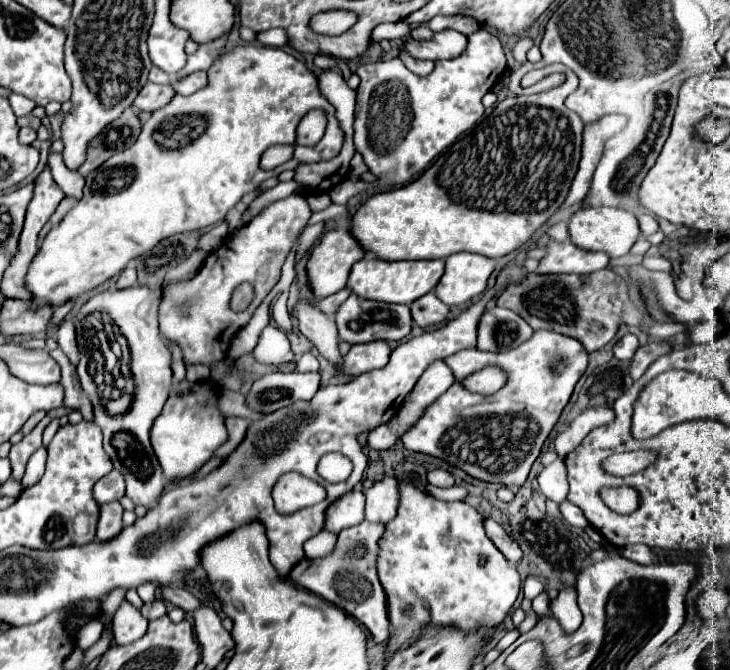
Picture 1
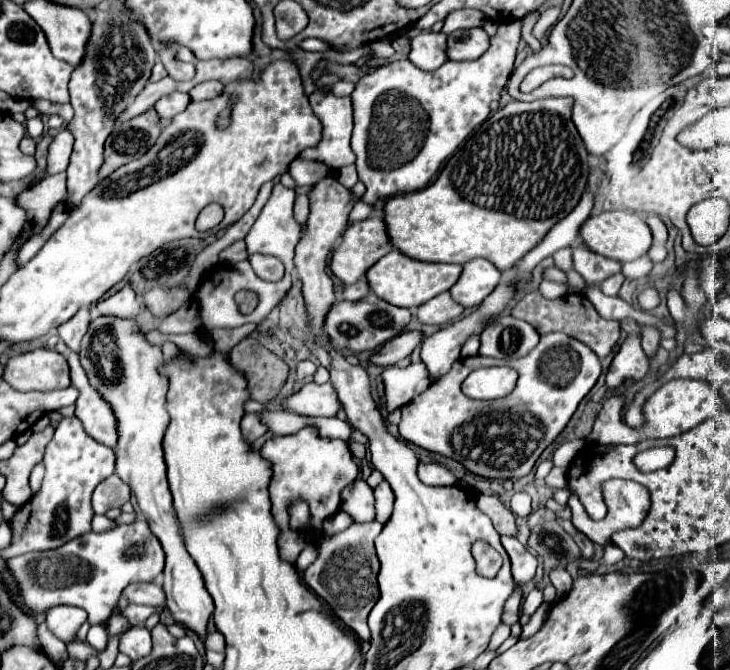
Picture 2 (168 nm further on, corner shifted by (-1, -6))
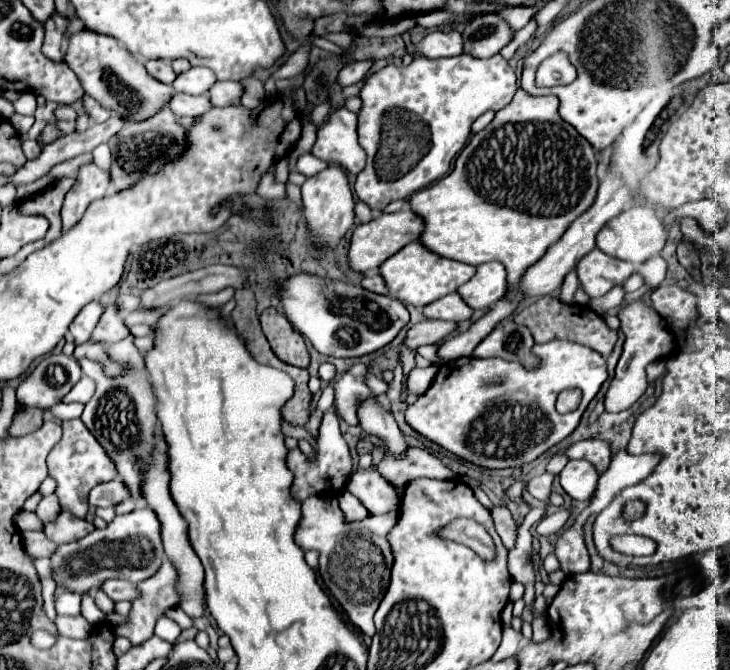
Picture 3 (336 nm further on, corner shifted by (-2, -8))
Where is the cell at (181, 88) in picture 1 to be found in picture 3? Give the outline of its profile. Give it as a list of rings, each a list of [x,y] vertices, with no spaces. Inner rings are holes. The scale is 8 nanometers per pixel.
[[[216,82],[208,94],[214,106],[220,106],[220,108],[238,106],[244,94],[244,86],[240,82]]]

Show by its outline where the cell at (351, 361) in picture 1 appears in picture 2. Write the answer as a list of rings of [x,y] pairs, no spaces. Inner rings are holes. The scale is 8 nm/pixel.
[[[403,332],[395,338],[391,338],[389,342],[385,342],[385,346],[381,346],[371,358],[369,364],[373,366],[391,366],[397,364],[399,360],[407,358],[415,346],[421,344],[421,332]]]

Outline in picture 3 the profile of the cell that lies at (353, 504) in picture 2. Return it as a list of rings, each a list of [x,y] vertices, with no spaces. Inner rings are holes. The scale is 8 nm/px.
[[[356,470],[348,482],[346,488],[362,500],[362,504],[370,510],[370,514],[384,514],[390,510],[398,510],[400,496],[396,488],[378,474],[378,470]]]

